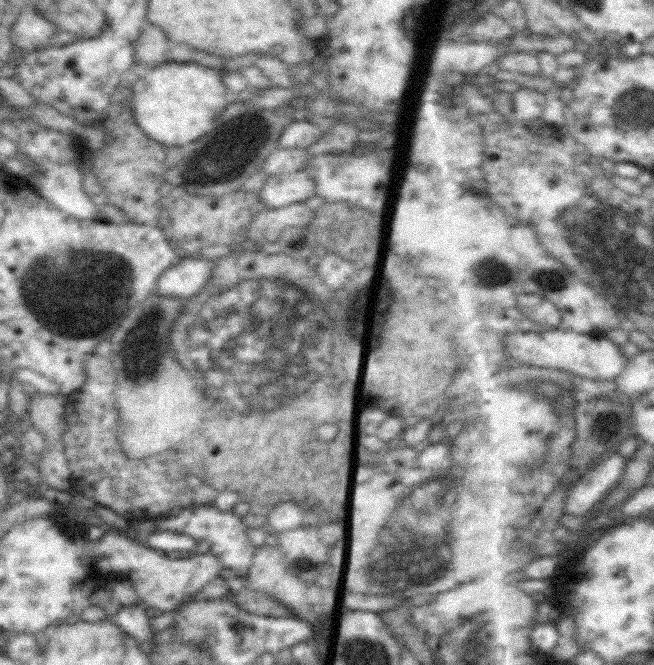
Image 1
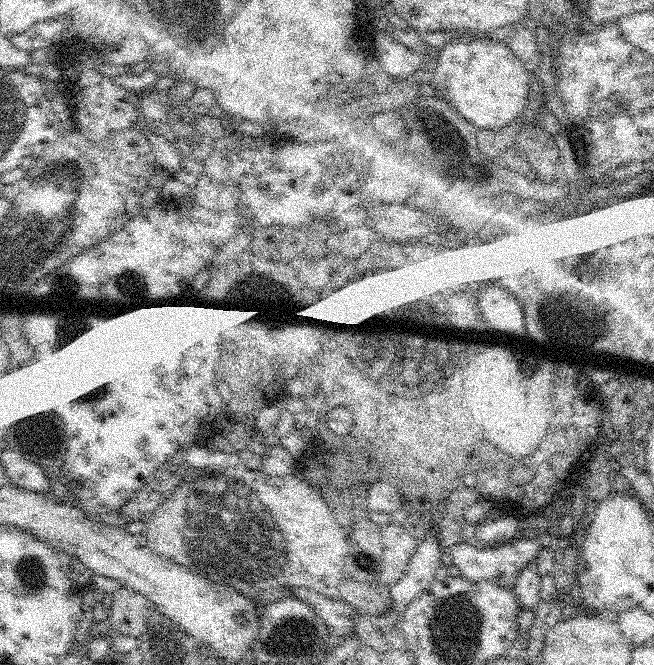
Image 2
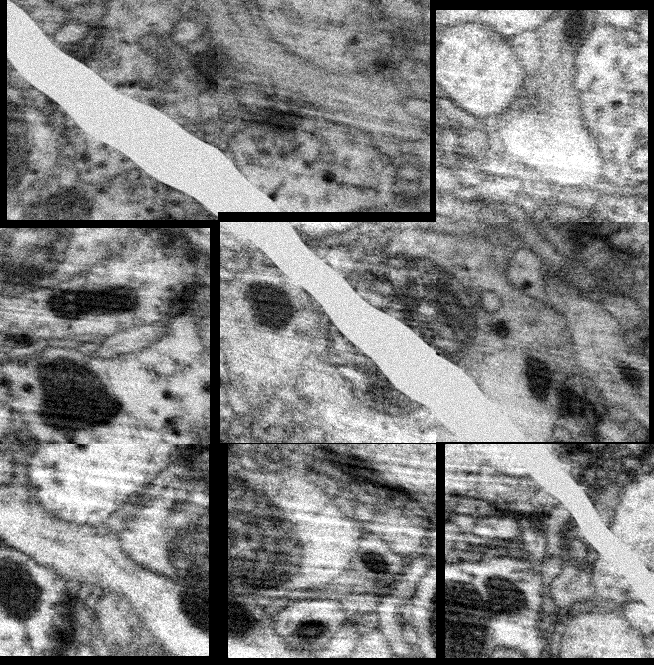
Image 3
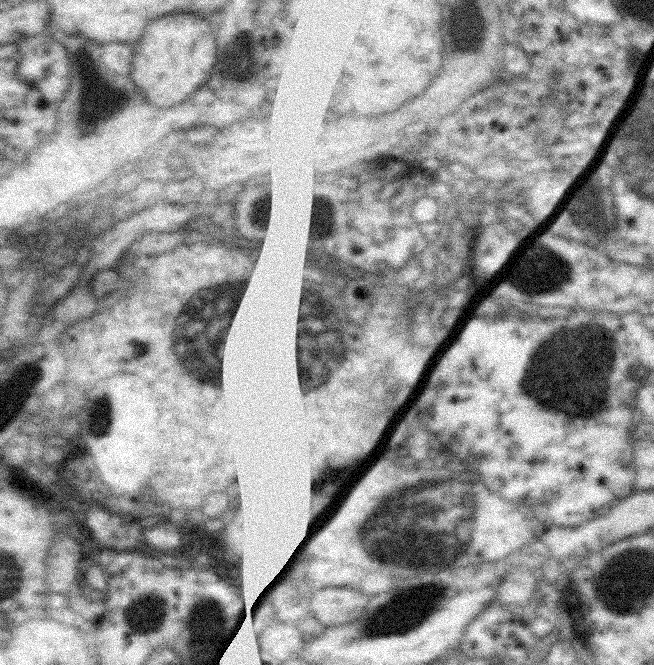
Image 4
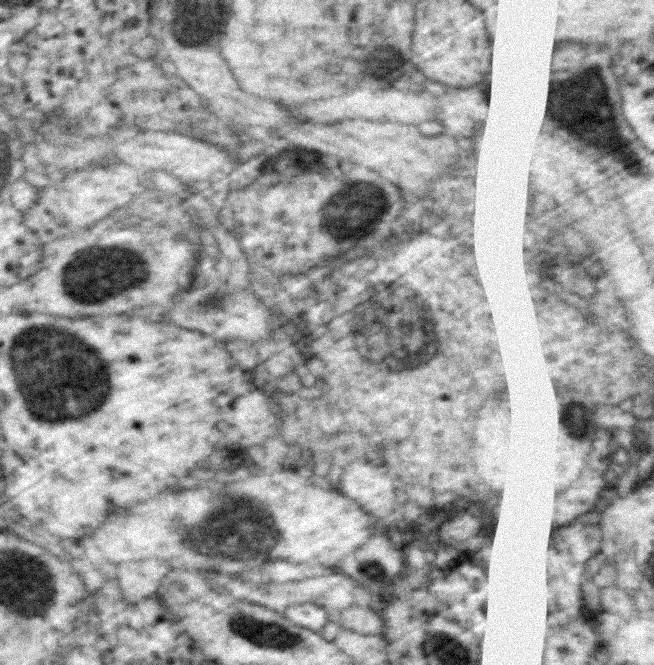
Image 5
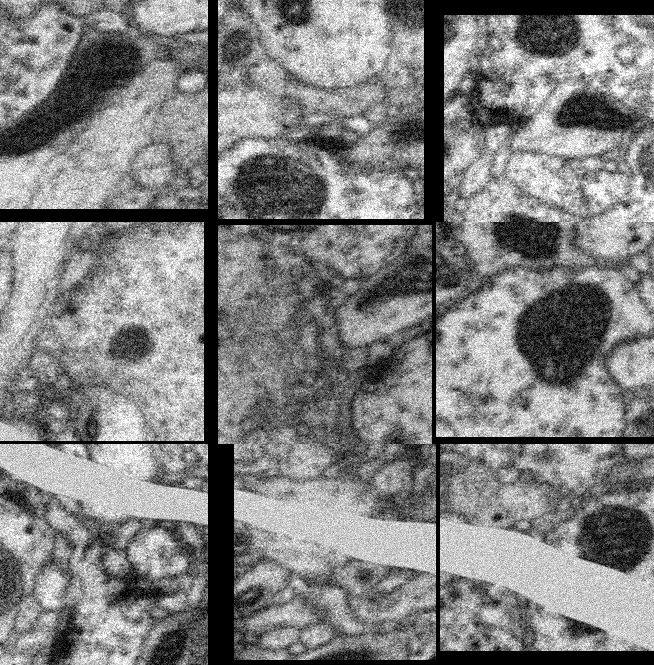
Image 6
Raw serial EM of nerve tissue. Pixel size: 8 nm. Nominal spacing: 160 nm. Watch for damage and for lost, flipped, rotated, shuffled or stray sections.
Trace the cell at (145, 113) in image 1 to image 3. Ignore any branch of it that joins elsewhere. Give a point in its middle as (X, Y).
(470, 64)

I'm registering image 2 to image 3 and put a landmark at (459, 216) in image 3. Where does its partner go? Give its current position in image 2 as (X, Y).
(445, 212)

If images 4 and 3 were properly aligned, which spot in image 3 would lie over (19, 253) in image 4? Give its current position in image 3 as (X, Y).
(618, 242)

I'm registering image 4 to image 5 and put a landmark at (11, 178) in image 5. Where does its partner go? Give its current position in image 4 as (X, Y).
(615, 171)

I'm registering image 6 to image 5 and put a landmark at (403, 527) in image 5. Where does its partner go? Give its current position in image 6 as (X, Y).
(248, 539)

